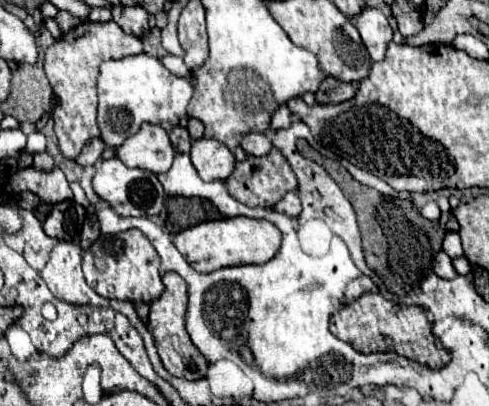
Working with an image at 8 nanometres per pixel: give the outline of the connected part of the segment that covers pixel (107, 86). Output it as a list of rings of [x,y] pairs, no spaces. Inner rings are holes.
[[[140,53],[128,59],[104,61],[98,79],[98,125],[102,141],[108,147],[122,145],[128,137],[136,135],[142,123],[156,123],[170,131],[186,115],[186,105],[192,99],[190,79],[178,79],[170,71],[150,69],[150,55]],[[128,73],[128,77],[126,77]]]

